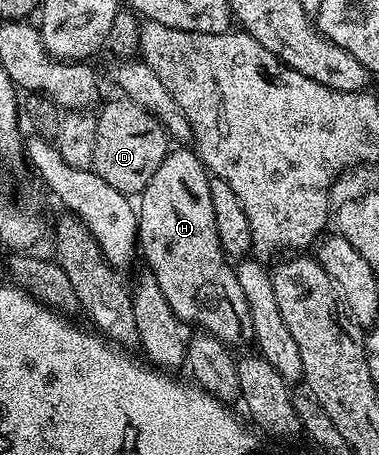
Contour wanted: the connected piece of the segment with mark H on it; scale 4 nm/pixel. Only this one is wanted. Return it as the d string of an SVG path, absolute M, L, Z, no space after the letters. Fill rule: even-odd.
M188 147L169 151L158 171L154 171L154 179L146 183L138 197L138 249L142 257L144 253L147 272L162 289L162 295L166 297L166 303L170 303L174 315L189 326L196 325L192 327L212 334L225 345L235 347L243 341L252 341L250 309L246 307L246 295L242 295L235 268L220 245L218 227L214 227L214 203L210 203L209 180L210 174L201 163L199 153Z

